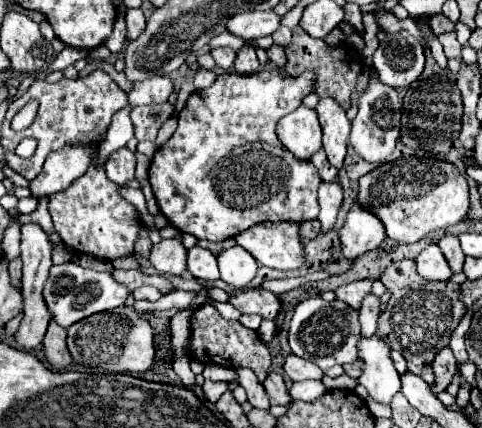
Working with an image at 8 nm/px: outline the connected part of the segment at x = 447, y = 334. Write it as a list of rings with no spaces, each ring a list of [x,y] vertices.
[[[398,261],[390,265],[380,281],[392,293],[386,311],[378,319],[378,337],[382,337],[392,349],[402,351],[408,361],[408,371],[420,375],[426,383],[434,383],[432,361],[440,349],[444,349],[462,321],[466,307],[458,299],[458,289],[466,275],[452,275],[450,281],[426,281],[418,277],[414,261]]]

